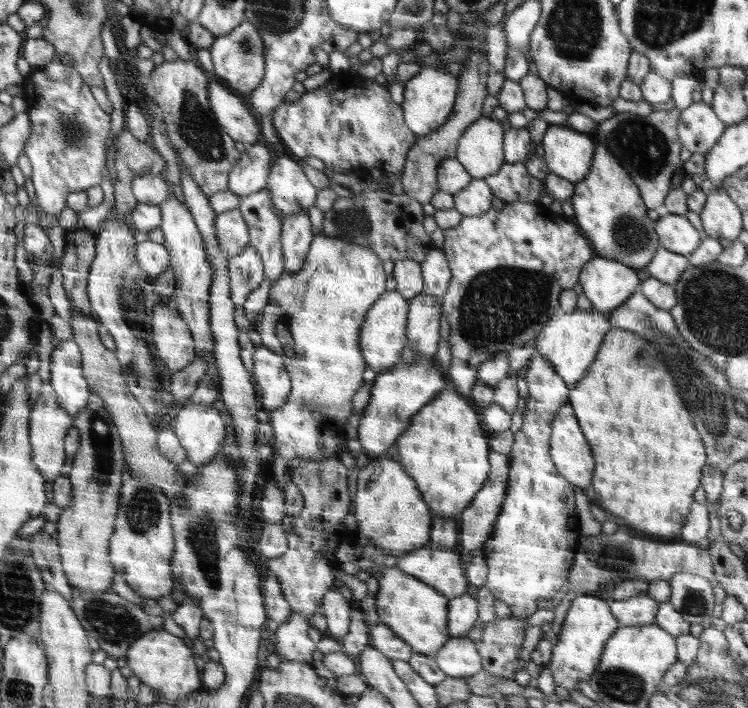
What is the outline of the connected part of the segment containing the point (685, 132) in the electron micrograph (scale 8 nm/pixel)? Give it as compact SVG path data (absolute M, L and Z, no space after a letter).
M703 101L688 106L679 118L680 141L694 154L710 152L726 130L727 124Z

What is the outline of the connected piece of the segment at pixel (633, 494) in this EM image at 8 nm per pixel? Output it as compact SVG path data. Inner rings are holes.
M622 328L608 332L608 340L603 340L603 343L600 360L592 364L592 372L588 372L588 376L584 375L571 392L572 408L575 408L576 416L580 416L580 424L584 424L588 440L592 440L592 448L596 448L596 484L592 484L592 488L596 490L600 506L616 516L622 516L636 529L658 538L678 536L684 518L691 513L694 492L700 486L702 470L704 464L707 464L706 448L702 444L704 436L700 438L700 428L694 428L696 416L692 416L692 408L688 408L688 400L684 400L684 392L680 392L680 380L676 380L672 364L664 364L654 346Z

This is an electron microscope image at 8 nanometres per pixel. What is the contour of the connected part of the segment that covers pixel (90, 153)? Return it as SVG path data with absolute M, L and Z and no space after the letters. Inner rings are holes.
M56 58L48 66L32 71L23 85L24 99L28 104L28 112L32 116L32 127L34 134L28 140L26 153L32 159L33 182L39 205L47 212L51 219L62 218L66 206L69 206L69 196L73 192L88 190L88 188L99 186L102 180L100 170L104 166L104 140L110 132L110 116L100 110L98 102L90 94L90 85L84 84L80 78L80 71L75 66L67 66Z

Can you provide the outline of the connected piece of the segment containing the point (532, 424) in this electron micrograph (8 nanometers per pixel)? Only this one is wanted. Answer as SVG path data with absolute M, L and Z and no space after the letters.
M535 354L523 370L528 385L522 427L514 433L509 459L508 489L494 532L481 548L488 566L485 588L505 602L511 615L529 617L538 610L538 600L554 598L574 566L579 546L580 522L574 504L573 486L556 468L551 456L552 421L558 408L568 404L567 381L555 372L547 357Z

